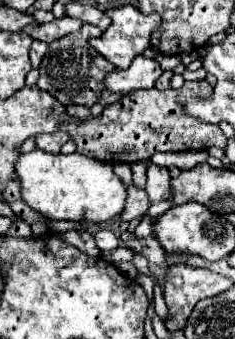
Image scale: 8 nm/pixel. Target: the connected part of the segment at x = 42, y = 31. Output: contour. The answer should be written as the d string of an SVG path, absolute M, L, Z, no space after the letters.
M65 16L65 18L53 20L53 22L49 22L49 24L39 24L39 26L35 26L35 30L31 32L31 38L49 44L49 42L53 42L53 40L63 38L65 34L77 32L81 26L83 26L81 20L77 20L77 18L67 18L67 16Z

